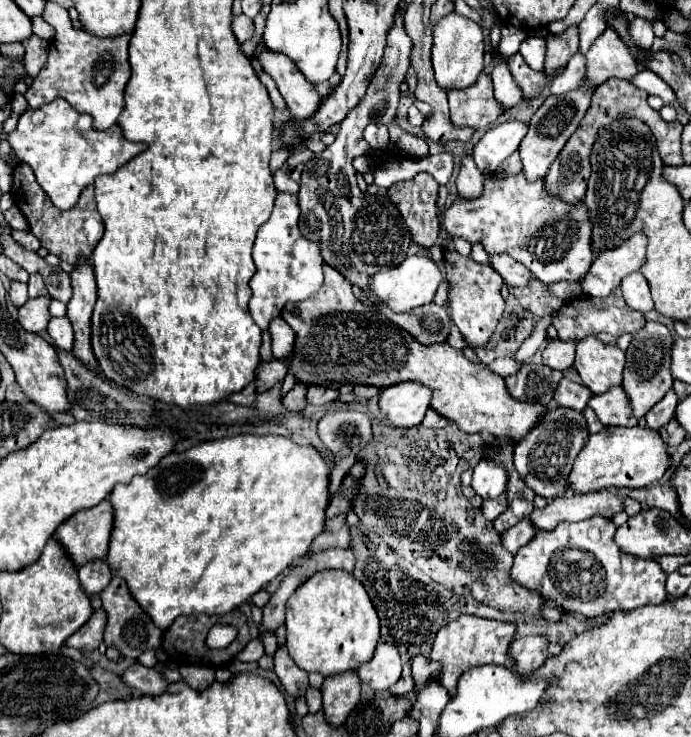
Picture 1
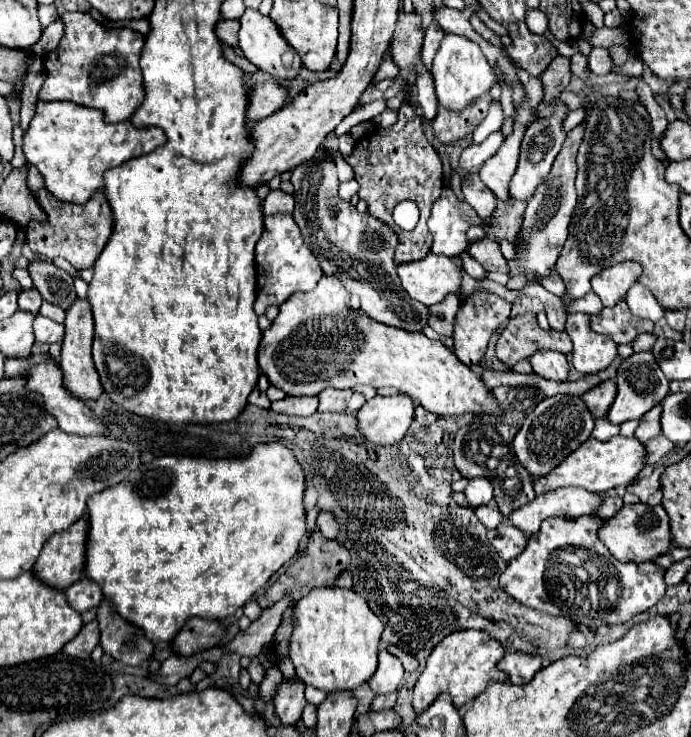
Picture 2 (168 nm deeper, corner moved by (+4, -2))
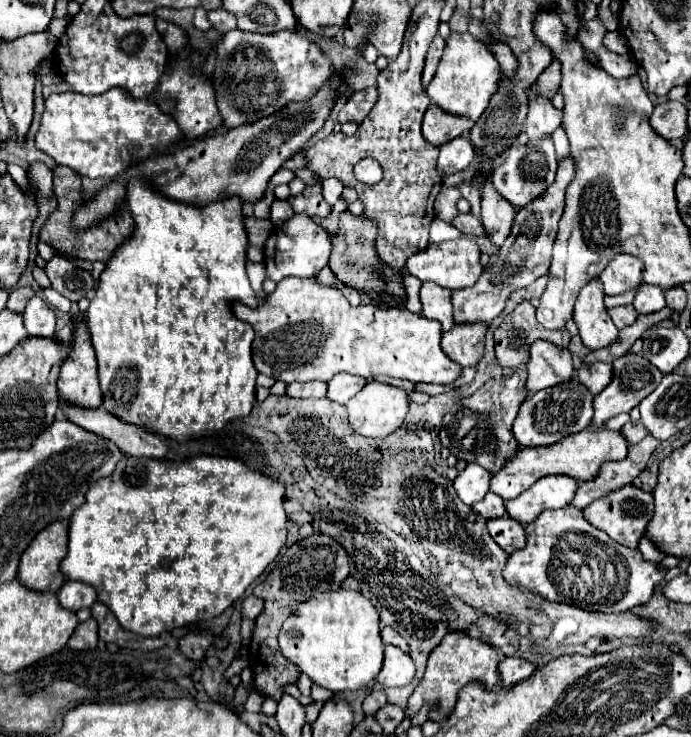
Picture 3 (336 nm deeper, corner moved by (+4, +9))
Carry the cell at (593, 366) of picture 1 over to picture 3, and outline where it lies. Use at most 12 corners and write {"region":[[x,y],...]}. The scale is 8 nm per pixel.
{"region":[[598,278],[574,306],[574,322],[590,350],[612,344],[618,328],[604,306]]}

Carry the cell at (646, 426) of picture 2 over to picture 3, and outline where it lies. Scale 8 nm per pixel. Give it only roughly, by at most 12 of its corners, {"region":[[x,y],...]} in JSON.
{"region":[[628,422],[620,434],[628,444],[638,444],[648,432],[640,422]]}

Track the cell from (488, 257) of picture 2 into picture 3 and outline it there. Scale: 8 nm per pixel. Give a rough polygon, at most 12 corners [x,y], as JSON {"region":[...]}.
{"region":[[458,214],[454,226],[458,230],[476,228],[482,232],[482,222],[472,214]]}

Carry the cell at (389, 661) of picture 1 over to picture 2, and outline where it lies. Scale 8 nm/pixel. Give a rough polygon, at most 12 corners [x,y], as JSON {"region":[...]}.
{"region":[[380,651],[374,693],[390,693],[402,685],[402,663]]}

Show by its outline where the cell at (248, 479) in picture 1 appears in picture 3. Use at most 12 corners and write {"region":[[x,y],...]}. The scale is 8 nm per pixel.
{"region":[[124,456],[66,580],[124,630],[220,616],[286,542],[284,484]]}

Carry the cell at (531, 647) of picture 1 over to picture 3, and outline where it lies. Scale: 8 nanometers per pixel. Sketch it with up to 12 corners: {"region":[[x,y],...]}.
{"region":[[512,656],[498,666],[510,690],[534,672],[534,664]]}

